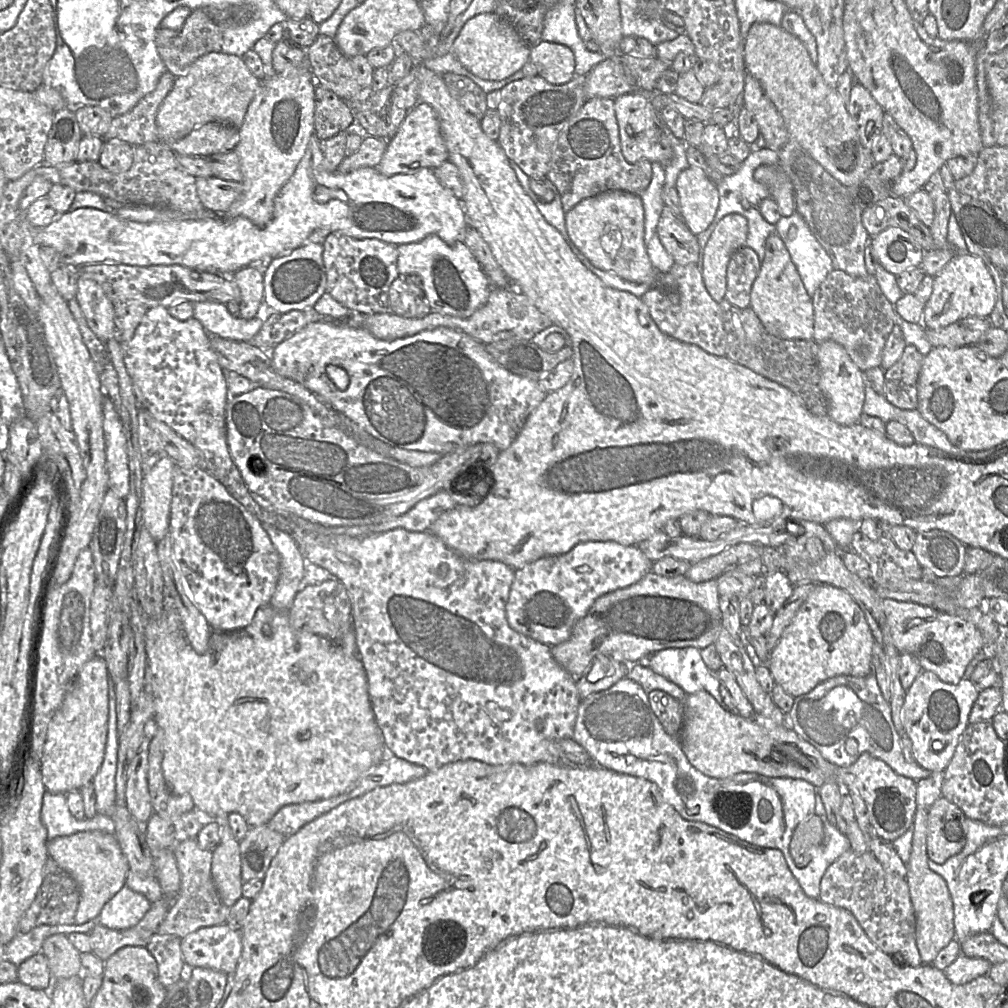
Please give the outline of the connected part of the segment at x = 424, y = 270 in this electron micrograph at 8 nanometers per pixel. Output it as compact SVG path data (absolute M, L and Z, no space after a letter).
M429 235L418 242L398 245L397 251L399 276L407 278L407 283L416 290L422 291L431 312L466 318L479 310L487 302L493 288L483 268L463 240L449 245L440 237Z

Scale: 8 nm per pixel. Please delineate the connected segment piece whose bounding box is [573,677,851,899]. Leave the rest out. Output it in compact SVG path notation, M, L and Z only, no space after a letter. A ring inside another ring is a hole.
M627 677L620 679L609 689L591 694L581 700L574 725L573 740L589 753L594 765L655 783L663 800L684 819L704 822L754 846L780 850L790 872L803 892L810 898L820 898L820 882L825 871L839 856L851 850L850 842L845 834L829 823L817 788L811 783L790 777L767 777L754 772L741 772L727 778L717 779L708 777L697 770L684 754L680 740L668 735L653 713L648 694L640 684ZM738 800L743 800L743 809L732 819L730 810ZM813 814L819 816L822 821L824 838L809 864L804 868L799 868L795 865L789 852L791 836L797 824Z

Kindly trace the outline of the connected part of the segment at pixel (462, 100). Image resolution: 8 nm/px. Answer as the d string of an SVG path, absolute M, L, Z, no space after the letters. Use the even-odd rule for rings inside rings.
M447 73L443 78L451 95L481 122L488 111L487 93L465 76Z

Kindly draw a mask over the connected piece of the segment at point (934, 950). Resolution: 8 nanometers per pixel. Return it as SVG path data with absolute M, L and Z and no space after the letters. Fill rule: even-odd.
M916 809L906 881L916 920L916 944L923 964L932 964L939 952L955 938L954 907L946 881L928 867L926 852L928 809Z

